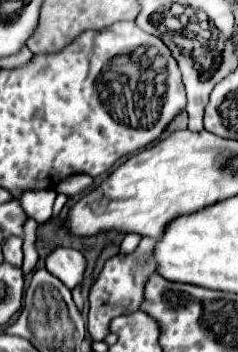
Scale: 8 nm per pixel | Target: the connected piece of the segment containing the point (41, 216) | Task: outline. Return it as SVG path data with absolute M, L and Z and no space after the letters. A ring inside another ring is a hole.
M29 190L27 194L23 194L23 198L19 198L19 202L21 208L41 224L51 218L55 196L55 190Z

